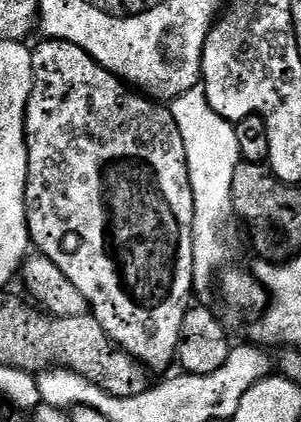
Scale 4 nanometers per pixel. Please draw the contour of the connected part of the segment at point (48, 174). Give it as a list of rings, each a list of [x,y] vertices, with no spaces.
[[[43,39],[39,46],[34,46],[31,49],[31,58],[33,59],[33,91],[29,95],[27,120],[25,122],[25,132],[27,135],[27,190],[25,191],[25,203],[27,204],[27,226],[31,236],[31,244],[38,252],[44,253],[49,259],[53,259],[53,263],[57,263],[57,267],[61,267],[61,275],[65,275],[65,279],[69,279],[69,283],[73,283],[73,287],[77,287],[77,291],[81,291],[81,295],[85,295],[90,316],[95,317],[97,323],[101,323],[103,330],[114,339],[119,348],[124,349],[136,361],[140,361],[142,365],[147,366],[148,370],[167,369],[176,360],[179,351],[181,323],[185,319],[189,306],[192,304],[191,293],[193,294],[195,289],[195,268],[193,267],[193,187],[189,183],[189,167],[185,159],[185,143],[181,139],[181,131],[177,127],[171,110],[166,104],[152,99],[150,96],[140,95],[138,92],[132,91],[115,74],[103,68],[102,65],[98,65],[86,51],[73,43]]]

